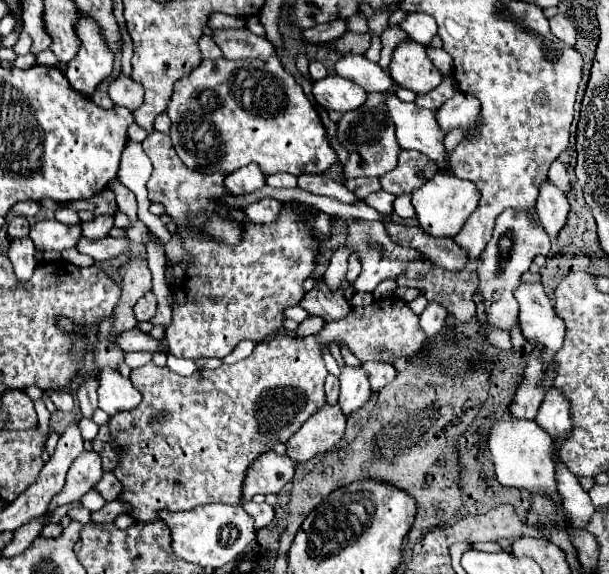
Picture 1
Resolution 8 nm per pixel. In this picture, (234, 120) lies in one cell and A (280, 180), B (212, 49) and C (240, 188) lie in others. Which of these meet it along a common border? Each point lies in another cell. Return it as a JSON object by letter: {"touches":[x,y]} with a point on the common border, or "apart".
{"A":{"touches":[283,172]},"B":{"touches":[211,59]},"C":{"touches":[248,164]}}

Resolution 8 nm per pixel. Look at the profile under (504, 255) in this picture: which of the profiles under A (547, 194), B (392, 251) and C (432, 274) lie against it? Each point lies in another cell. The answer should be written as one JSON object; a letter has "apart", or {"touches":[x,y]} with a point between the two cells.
{"A":{"touches":[545,231]},"B":"apart","C":{"touches":[477,279]}}

